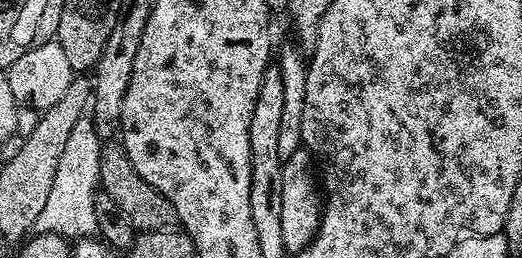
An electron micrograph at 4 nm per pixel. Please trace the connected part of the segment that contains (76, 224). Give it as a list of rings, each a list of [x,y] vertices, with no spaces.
[[[88,116],[77,121],[69,133],[68,142],[58,160],[57,174],[45,208],[37,215],[32,232],[53,232],[68,239],[90,238],[97,232],[95,194],[99,189],[100,151],[103,143],[96,133],[95,124]]]

